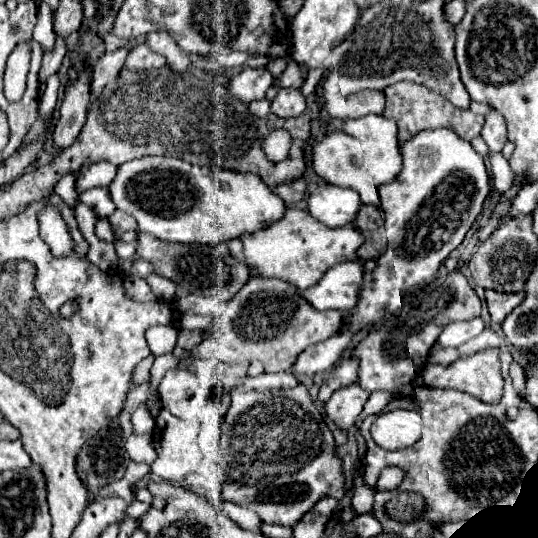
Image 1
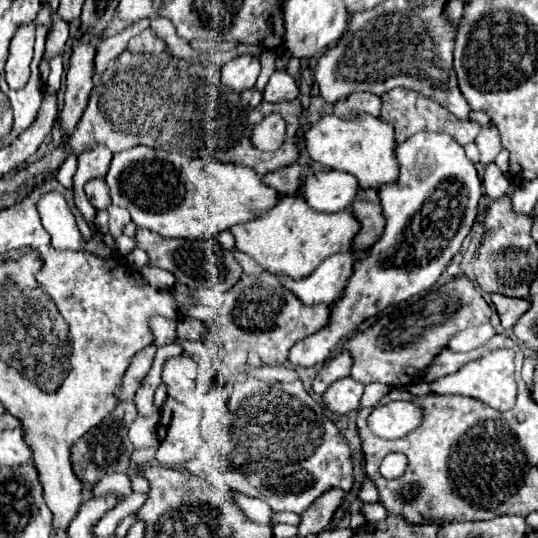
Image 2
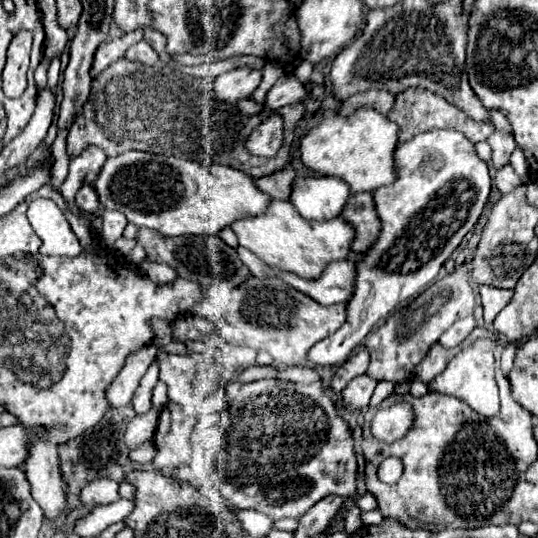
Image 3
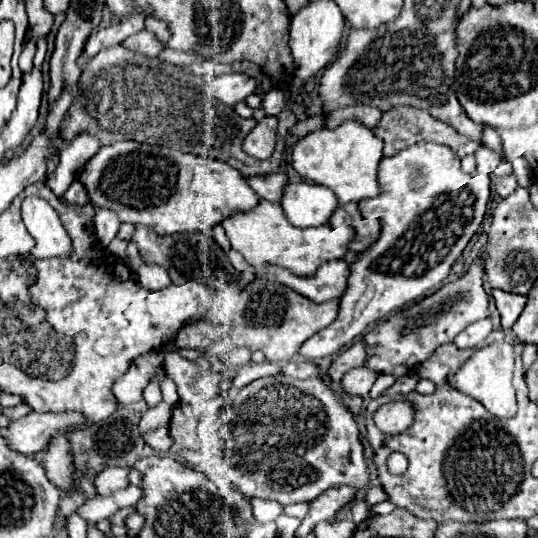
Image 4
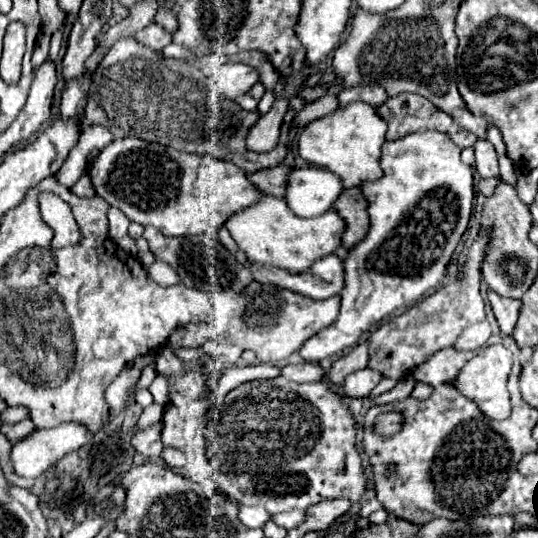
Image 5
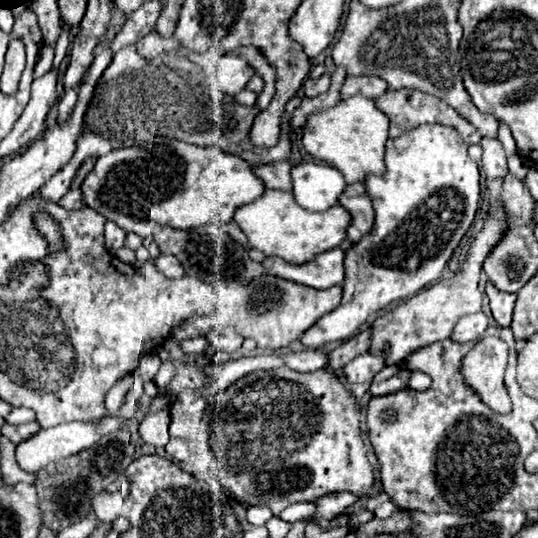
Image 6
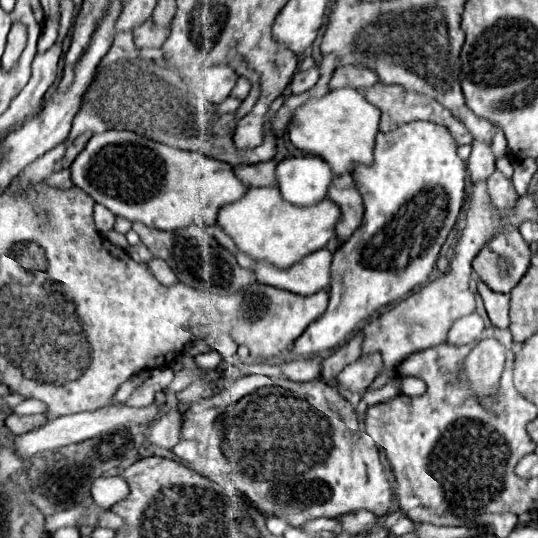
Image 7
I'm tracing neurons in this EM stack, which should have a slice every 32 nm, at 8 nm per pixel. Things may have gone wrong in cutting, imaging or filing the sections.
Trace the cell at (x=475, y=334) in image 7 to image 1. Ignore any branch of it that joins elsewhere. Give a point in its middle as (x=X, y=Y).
(x=456, y=334)

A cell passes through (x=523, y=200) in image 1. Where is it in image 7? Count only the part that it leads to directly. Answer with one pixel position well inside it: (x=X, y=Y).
(x=524, y=169)

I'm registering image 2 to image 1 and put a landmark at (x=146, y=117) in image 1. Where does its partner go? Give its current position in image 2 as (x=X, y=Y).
(x=144, y=106)

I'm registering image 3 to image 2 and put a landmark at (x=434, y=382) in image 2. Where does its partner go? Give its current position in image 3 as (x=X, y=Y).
(x=427, y=381)

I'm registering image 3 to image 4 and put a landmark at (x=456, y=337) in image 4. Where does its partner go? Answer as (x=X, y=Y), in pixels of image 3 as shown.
(x=444, y=335)

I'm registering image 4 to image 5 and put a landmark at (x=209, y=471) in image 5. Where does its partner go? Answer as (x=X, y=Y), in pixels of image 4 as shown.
(x=224, y=469)

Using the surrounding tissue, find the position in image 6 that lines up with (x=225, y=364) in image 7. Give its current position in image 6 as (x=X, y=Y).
(x=213, y=349)

